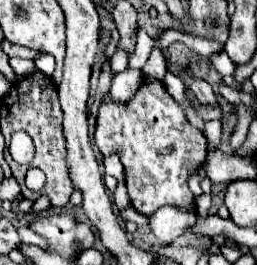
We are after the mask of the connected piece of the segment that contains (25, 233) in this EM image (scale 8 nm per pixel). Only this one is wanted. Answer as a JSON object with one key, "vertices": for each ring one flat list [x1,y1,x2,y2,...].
{"vertices":[[20,225,20,227,18,227,18,235,20,235,22,243,28,243,28,245,38,245,38,247,42,247,40,239,36,239,36,233,34,233,34,231,32,231,28,225]]}

